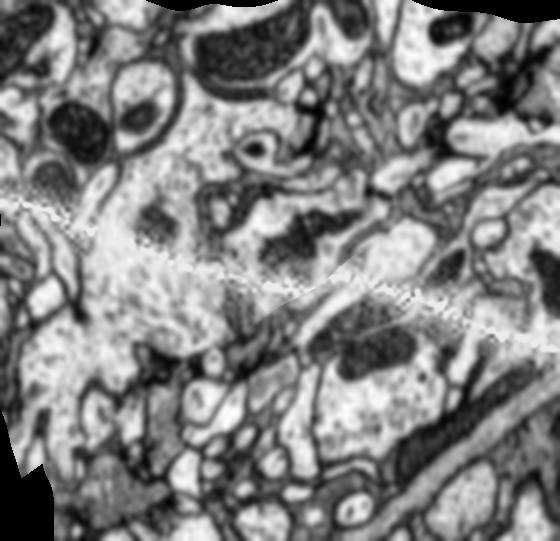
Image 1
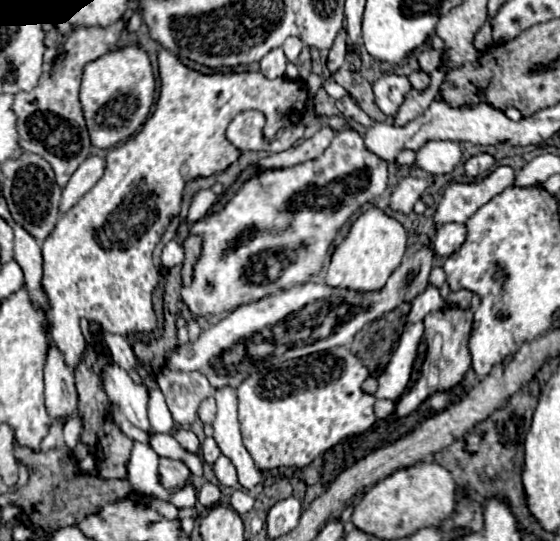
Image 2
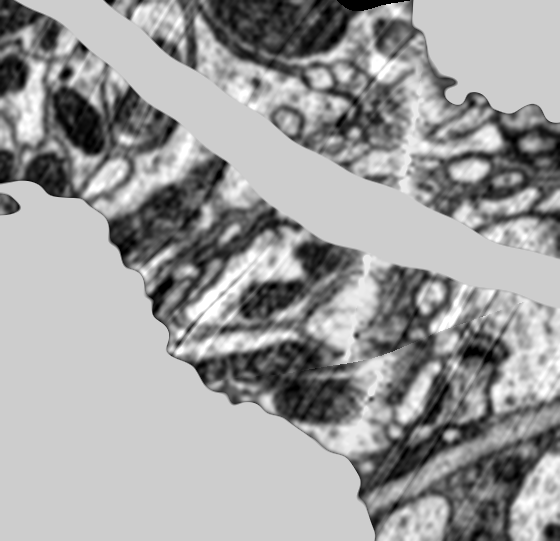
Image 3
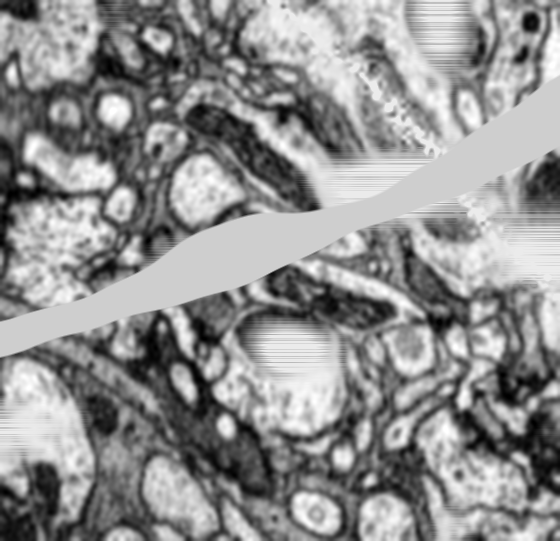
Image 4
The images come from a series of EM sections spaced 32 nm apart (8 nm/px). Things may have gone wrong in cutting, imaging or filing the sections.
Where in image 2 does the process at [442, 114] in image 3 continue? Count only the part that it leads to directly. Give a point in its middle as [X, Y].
[387, 95]

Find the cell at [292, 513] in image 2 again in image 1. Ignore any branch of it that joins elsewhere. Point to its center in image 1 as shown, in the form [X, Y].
[358, 508]

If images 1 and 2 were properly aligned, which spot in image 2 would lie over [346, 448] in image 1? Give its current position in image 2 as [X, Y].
[275, 459]

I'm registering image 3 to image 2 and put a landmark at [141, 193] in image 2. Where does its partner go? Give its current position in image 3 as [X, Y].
[167, 208]

